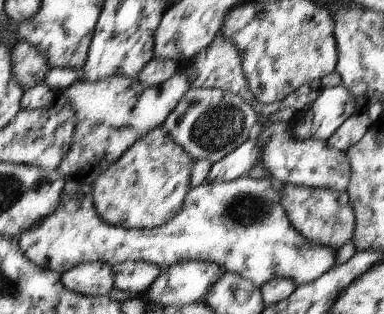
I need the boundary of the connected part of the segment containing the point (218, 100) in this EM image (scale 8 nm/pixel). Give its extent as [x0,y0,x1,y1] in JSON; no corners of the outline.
[163,87,258,163]

